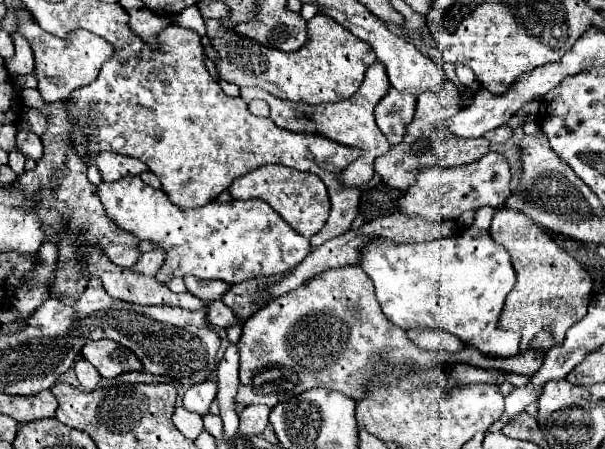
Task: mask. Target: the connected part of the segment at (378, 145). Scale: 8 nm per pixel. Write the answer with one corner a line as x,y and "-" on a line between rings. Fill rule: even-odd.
377,61
373,67
367,69
367,75
361,83
361,87
357,89
357,93
351,95
351,99
339,101
339,103
321,103
321,105
307,105
307,103
297,103
297,101
285,101
285,99
277,99
271,93
263,91
263,89
241,89
241,97
249,103
253,99
263,99
269,103
271,107
271,119
275,121
275,125
279,125
281,129
293,131
293,133
309,133
309,135
321,135
327,137
335,143
341,143
345,147
357,147
361,151
361,155
349,163
349,167
345,167
339,175
337,181
343,187
363,187
365,183
371,181
373,177
373,161
377,159
377,155
383,155
385,151
391,149
391,145
387,145
385,135
379,131
379,127
375,125
373,119
373,109
379,103
379,99
389,91
389,79
387,79
387,87
385,87
385,67
381,67
381,63

